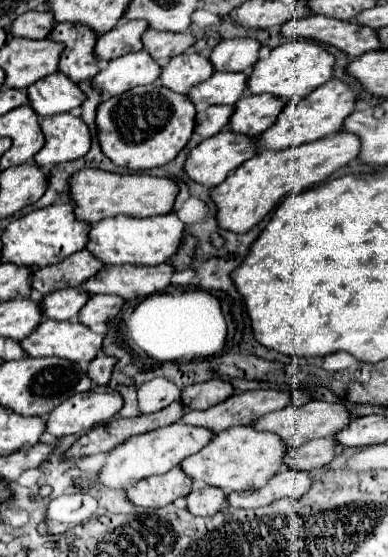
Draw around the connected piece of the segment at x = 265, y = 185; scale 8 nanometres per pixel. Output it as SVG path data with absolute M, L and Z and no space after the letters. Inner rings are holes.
M337 132L333 136L325 136L321 140L301 144L297 148L285 148L275 152L259 152L255 158L243 162L237 170L233 170L225 182L211 190L211 200L217 204L217 220L219 226L233 232L247 232L257 226L275 206L289 194L313 188L325 182L333 172L341 166L347 166L361 152L361 140L351 132Z

